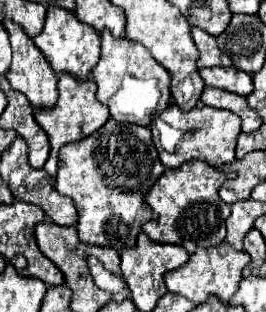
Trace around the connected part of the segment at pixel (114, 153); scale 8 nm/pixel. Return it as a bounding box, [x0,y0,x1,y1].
[56,118,164,250]

